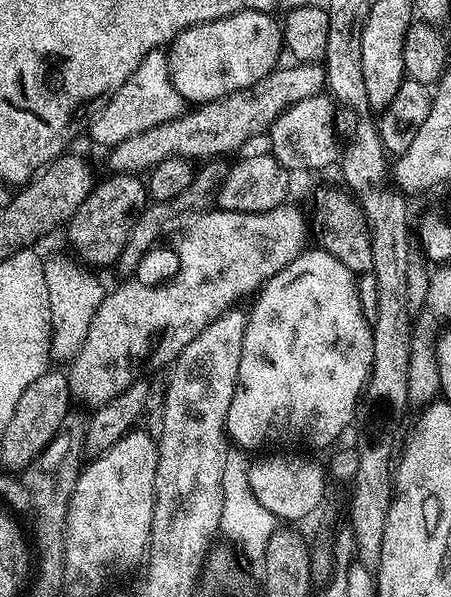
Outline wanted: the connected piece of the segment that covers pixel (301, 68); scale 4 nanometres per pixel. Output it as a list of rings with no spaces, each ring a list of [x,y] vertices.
[[[292,62],[289,65],[289,68],[277,66],[273,72],[266,74],[266,78],[254,82],[254,86],[246,86],[221,100],[209,100],[185,111],[183,116],[164,122],[162,126],[142,130],[142,134],[134,134],[118,142],[107,153],[108,164],[112,167],[109,169],[113,173],[144,174],[167,156],[187,156],[194,162],[201,162],[219,152],[238,151],[243,144],[251,142],[252,136],[260,136],[263,132],[265,135],[287,108],[325,91],[323,63]]]

